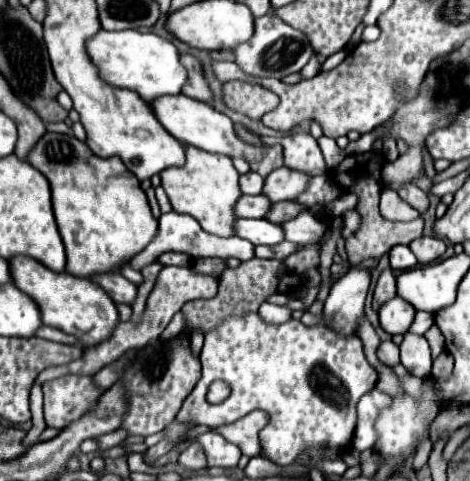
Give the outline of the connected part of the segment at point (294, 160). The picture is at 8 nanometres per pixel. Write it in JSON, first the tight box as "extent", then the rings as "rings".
{"extent":[279,132,327,176],"rings":[[[291,132],[279,138],[279,144],[283,146],[287,168],[303,170],[313,176],[327,172],[319,144],[309,132]]]}

